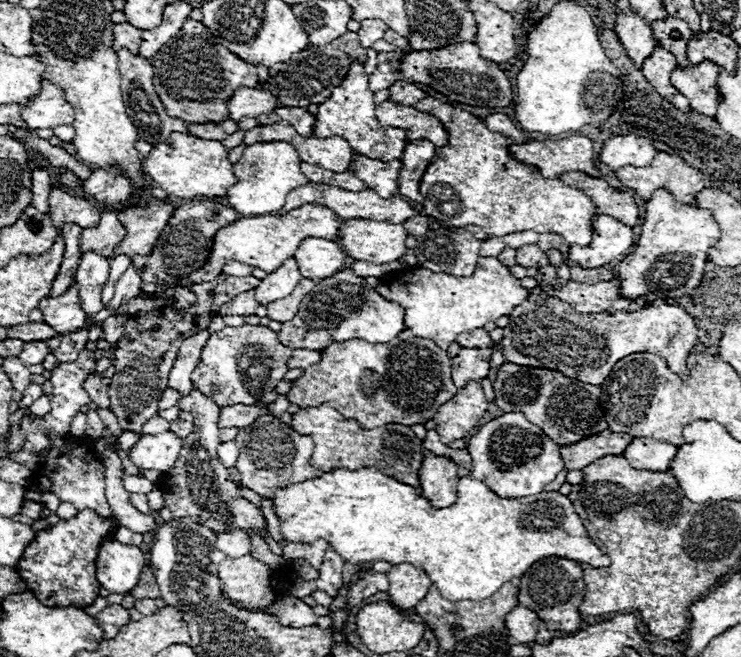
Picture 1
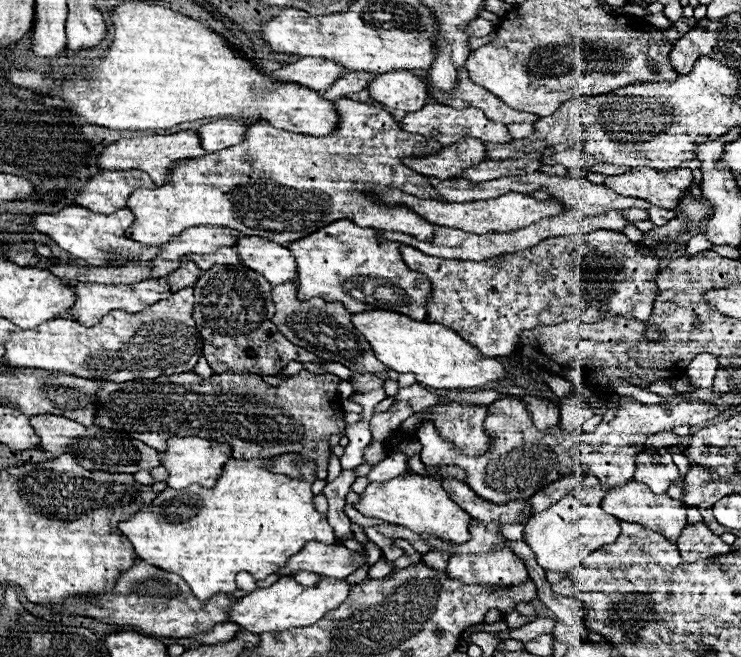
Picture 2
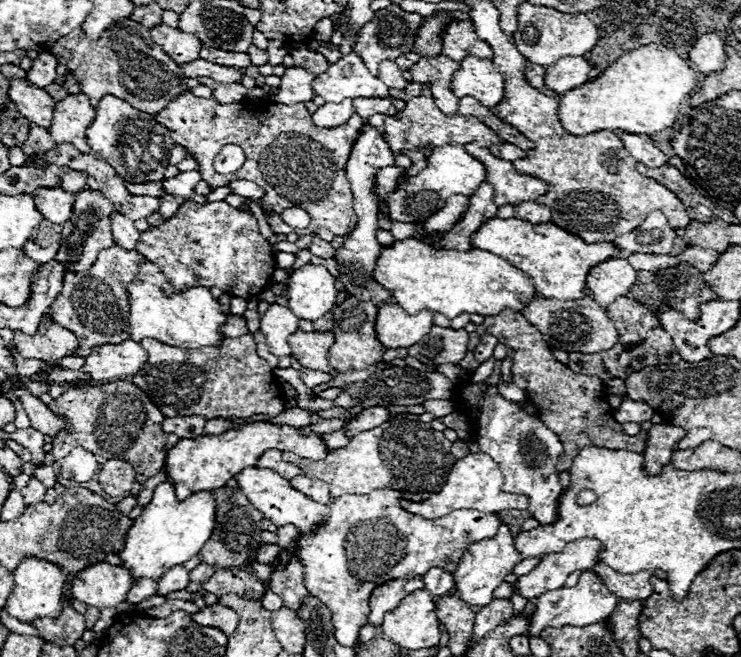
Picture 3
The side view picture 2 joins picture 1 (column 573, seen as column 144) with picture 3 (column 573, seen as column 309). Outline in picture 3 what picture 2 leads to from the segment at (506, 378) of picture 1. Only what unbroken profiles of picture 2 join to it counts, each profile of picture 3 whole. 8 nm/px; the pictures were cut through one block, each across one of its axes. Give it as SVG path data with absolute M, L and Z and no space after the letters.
M506 308L506 312L500 312L498 316L486 316L484 326L488 334L496 336L508 348L516 350L512 374L526 376L528 400L536 406L538 416L544 420L544 424L558 434L558 440L564 446L564 454L560 456L558 462L558 472L570 470L574 456L584 446L628 450L628 452L642 452L646 448L646 431L641 430L636 436L628 436L622 432L622 424L614 420L614 410L606 402L608 394L604 390L602 380L598 380L598 376L582 376L570 372L568 366L560 364L552 356L538 328L532 326L520 312L510 312L510 308Z

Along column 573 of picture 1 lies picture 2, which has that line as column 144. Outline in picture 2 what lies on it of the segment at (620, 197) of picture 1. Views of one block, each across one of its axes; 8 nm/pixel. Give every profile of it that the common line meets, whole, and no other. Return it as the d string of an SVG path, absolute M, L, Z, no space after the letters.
M104 170L86 180L82 190L74 196L74 202L94 212L112 214L126 208L126 196L136 188L156 188L156 184L140 170Z

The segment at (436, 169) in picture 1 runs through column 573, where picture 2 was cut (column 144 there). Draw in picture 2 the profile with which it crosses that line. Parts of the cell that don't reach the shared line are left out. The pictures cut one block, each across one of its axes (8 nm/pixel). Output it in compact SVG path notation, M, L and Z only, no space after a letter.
M340 98L338 102L334 102L334 106L338 114L338 128L332 134L308 136L308 134L280 132L268 122L256 122L248 126L244 140L232 148L224 148L216 154L204 154L200 158L176 160L174 168L170 170L170 180L164 186L156 186L154 190L136 188L128 196L128 208L132 208L132 214L136 218L132 224L132 234L128 234L128 238L154 246L168 242L172 236L178 236L186 228L214 224L238 230L242 236L260 236L278 244L288 244L340 218L348 218L362 228L404 232L416 236L418 240L432 238L434 232L432 224L420 220L420 216L408 212L406 208L374 208L374 203L380 204L380 202L374 200L370 192L375 186L388 186L388 188L402 188L402 192L434 194L426 178L412 172L410 168L404 168L404 164L400 164L400 158L416 154L420 156L432 154L440 150L442 144L402 130L398 122L382 108L356 102L352 98Z

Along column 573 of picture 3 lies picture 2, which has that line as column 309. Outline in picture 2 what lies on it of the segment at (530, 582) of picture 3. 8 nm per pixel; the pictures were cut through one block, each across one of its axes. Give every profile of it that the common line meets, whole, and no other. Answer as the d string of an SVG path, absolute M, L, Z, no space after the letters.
M308 542L300 554L294 554L286 566L278 570L280 576L294 576L296 572L314 572L328 578L346 578L366 564L366 556L352 552L344 546L336 548Z

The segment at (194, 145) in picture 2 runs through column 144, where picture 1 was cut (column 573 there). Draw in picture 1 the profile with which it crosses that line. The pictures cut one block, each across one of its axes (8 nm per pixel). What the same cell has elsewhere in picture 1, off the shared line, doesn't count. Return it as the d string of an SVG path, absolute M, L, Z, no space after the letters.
M574 134L564 140L512 144L510 154L524 164L536 166L544 178L552 180L558 180L566 172L586 172L594 178L600 176L600 170L594 164L592 140L582 134Z

